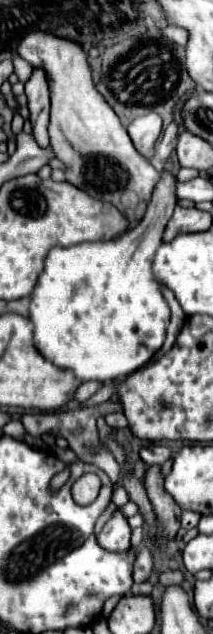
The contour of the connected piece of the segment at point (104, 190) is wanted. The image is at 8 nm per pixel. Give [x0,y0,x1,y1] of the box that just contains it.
[18,31,160,227]

